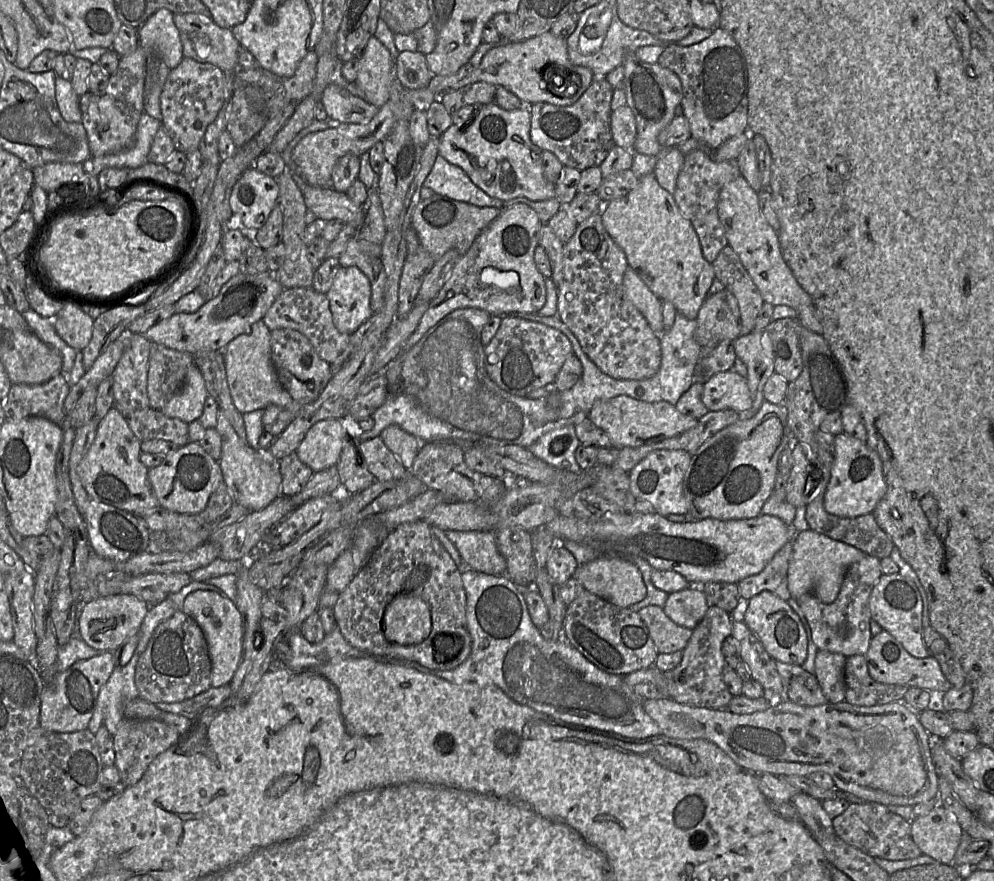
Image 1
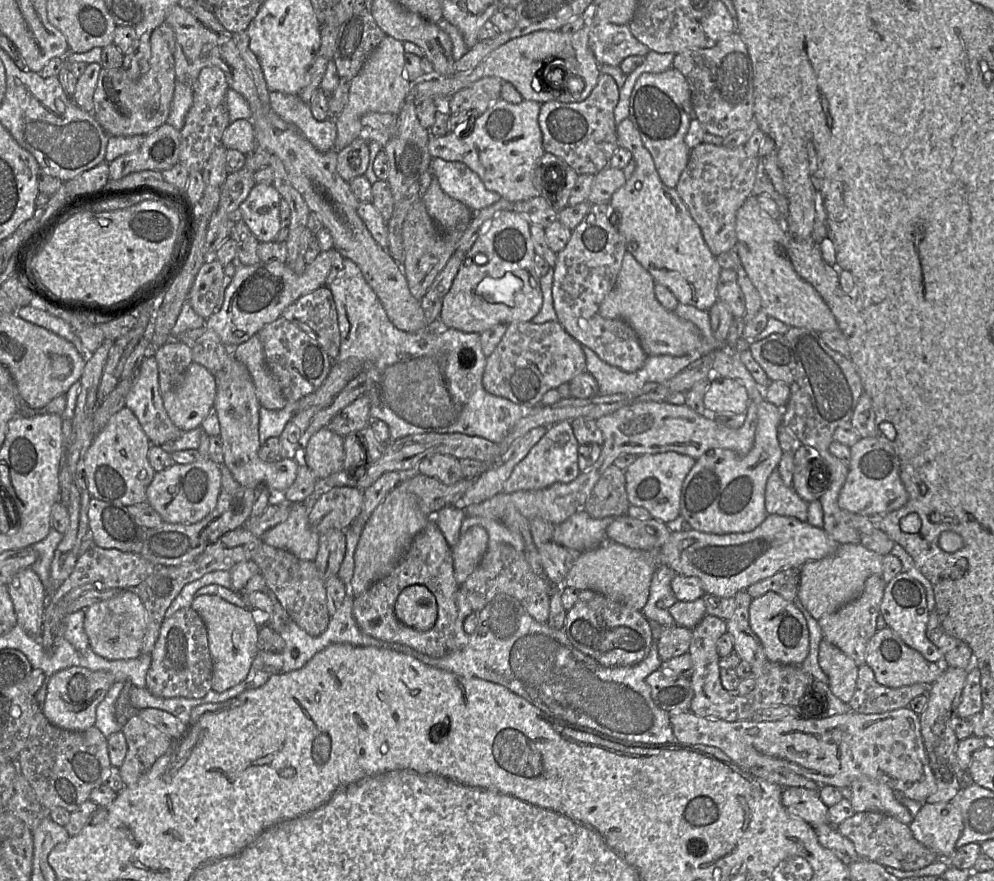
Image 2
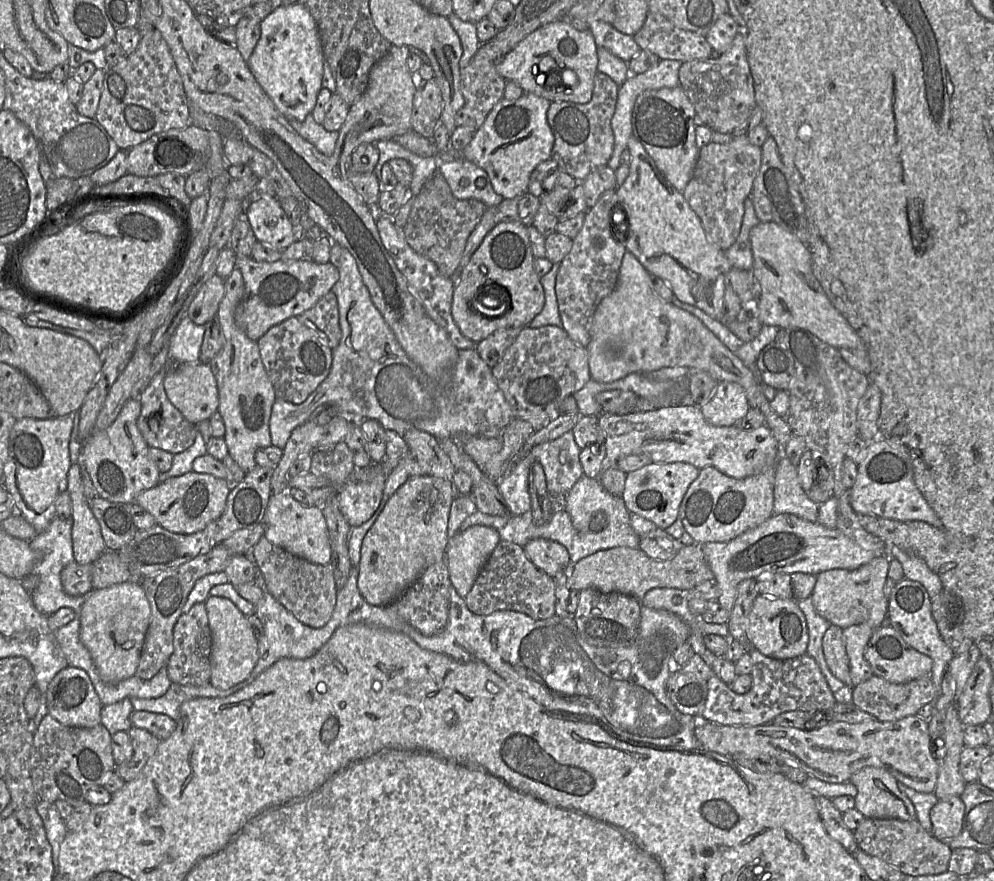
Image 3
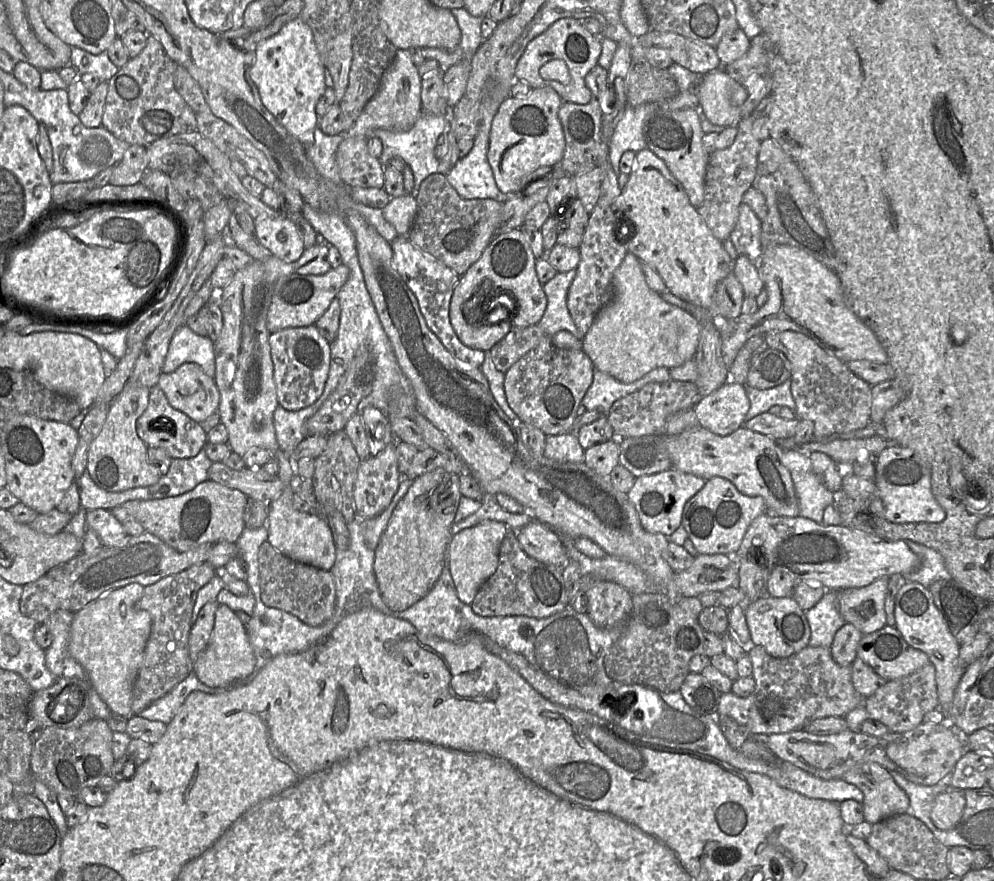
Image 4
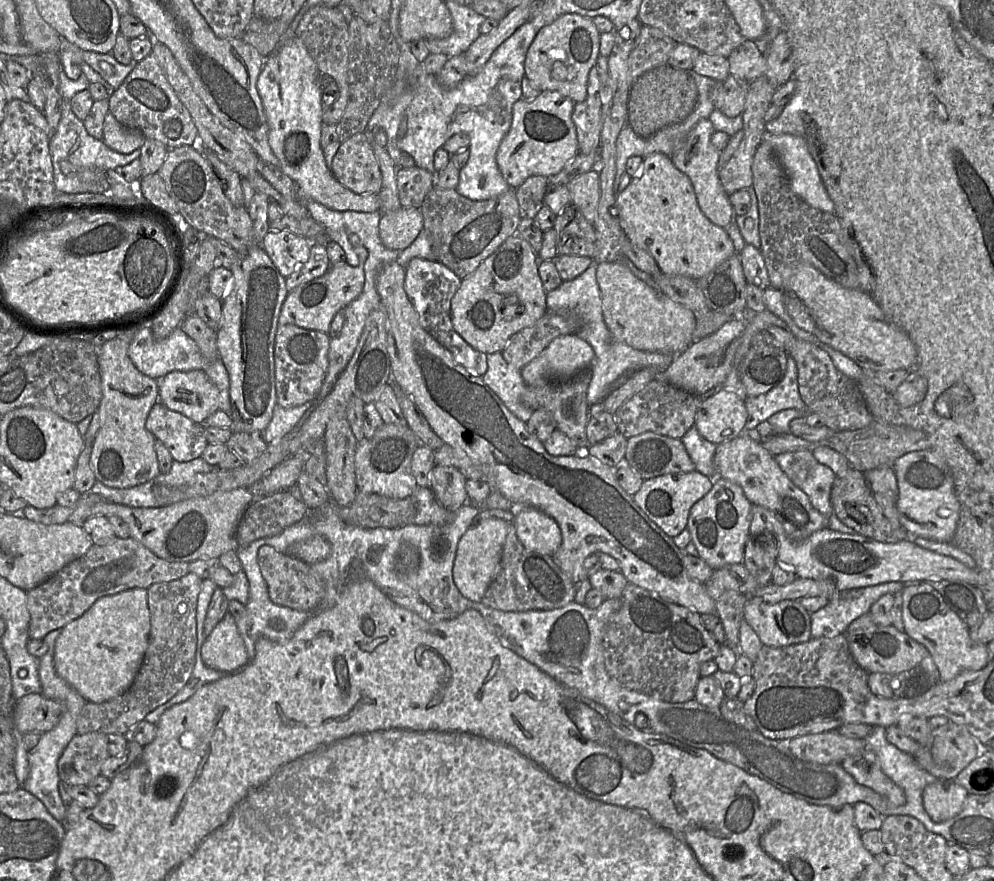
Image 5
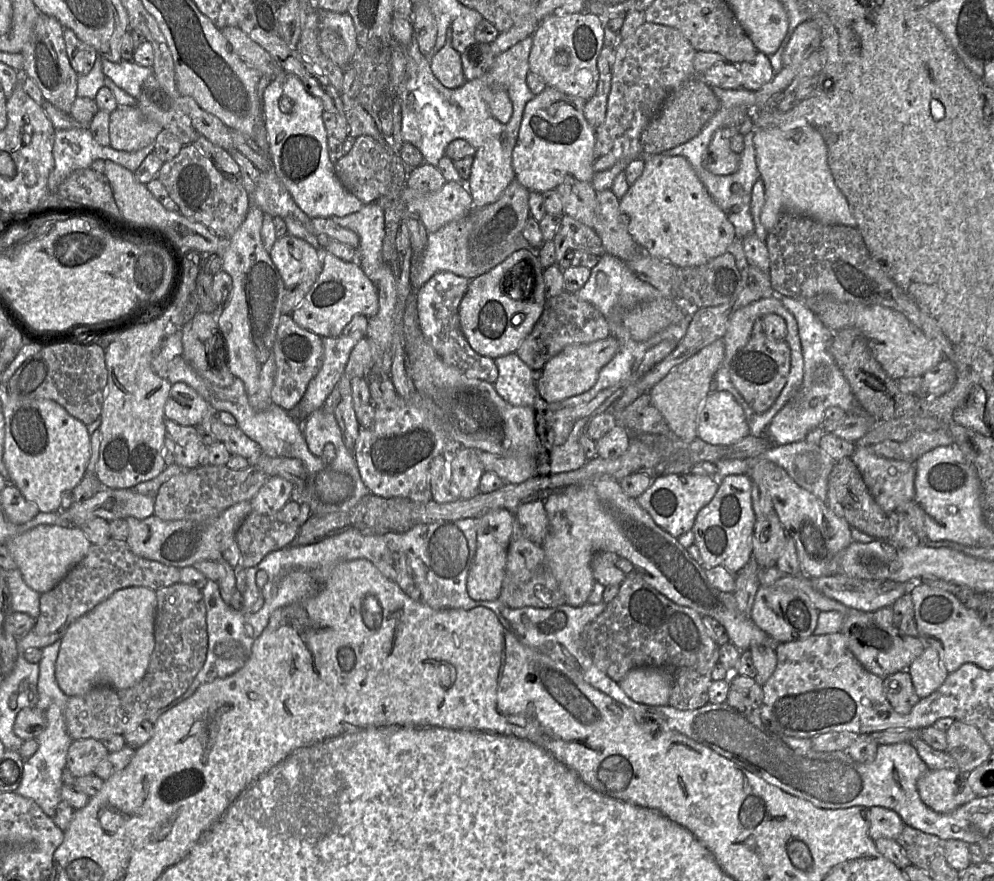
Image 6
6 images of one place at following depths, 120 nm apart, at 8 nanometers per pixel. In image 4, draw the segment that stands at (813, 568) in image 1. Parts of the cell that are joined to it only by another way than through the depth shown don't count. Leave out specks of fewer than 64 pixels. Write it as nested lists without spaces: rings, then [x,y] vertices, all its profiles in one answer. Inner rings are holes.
[[[887,577],[879,578],[870,585],[861,588],[830,590],[838,591],[838,609],[845,622],[854,625],[864,635],[878,631],[887,625],[885,613],[885,598],[888,588],[888,579],[889,578]]]

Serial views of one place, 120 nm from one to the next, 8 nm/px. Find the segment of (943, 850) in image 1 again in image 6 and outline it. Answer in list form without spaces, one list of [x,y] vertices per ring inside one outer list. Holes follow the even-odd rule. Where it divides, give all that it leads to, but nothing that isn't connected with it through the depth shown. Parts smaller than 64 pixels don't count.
[[[929,770],[918,779],[917,790],[922,802],[931,810],[941,814],[950,813],[977,798],[967,783],[966,774],[958,770]]]

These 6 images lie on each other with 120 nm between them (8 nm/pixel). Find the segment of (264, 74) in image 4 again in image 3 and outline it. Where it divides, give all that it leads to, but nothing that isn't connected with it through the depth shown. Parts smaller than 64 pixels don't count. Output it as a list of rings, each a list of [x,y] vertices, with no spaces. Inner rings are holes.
[[[282,4],[260,26],[261,36],[248,60],[249,68],[282,115],[303,121],[322,89],[325,58],[316,22],[305,4]]]

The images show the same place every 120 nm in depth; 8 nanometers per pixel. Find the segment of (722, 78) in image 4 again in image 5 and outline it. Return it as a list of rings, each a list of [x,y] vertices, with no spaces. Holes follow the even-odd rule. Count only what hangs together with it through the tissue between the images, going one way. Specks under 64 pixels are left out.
[[[731,75],[726,81],[718,82],[709,92],[714,109],[730,118],[739,116],[745,108],[747,83]]]

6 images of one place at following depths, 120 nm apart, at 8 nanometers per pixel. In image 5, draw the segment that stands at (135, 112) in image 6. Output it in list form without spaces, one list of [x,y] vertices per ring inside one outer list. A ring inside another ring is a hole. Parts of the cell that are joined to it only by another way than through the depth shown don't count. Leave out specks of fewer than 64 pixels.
[[[111,113],[106,114],[103,125],[103,142],[111,150],[120,154],[130,154],[140,149],[145,139],[140,131],[129,129],[120,124]]]

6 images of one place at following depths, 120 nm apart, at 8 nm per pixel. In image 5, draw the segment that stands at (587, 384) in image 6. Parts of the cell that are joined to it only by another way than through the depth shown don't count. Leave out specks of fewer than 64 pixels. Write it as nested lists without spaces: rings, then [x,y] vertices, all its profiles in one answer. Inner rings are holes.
[[[576,334],[562,335],[550,342],[548,347],[521,369],[527,386],[543,387],[553,381],[568,380],[590,367],[594,357],[591,345]]]

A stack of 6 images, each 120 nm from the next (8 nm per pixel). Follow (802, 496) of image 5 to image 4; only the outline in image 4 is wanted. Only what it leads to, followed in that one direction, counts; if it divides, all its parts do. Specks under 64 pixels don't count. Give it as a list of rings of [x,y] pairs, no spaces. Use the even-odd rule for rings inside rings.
[[[697,426],[679,435],[664,435],[664,439],[674,469],[695,474],[705,480],[716,476],[726,478],[742,494],[762,497],[768,514],[799,516],[793,480],[782,462],[784,449],[773,438],[744,426],[727,436]]]

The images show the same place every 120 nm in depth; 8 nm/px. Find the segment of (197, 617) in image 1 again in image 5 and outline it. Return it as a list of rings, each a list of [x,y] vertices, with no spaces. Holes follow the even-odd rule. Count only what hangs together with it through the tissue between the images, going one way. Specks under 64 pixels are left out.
[[[229,612],[207,636],[200,653],[205,666],[219,672],[237,672],[247,666],[245,644]]]

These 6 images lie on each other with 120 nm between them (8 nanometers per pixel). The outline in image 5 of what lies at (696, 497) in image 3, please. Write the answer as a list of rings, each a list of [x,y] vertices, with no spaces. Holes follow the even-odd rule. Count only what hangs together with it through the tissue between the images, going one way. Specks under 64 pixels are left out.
[[[725,478],[715,481],[711,490],[691,507],[687,522],[691,541],[694,543],[699,557],[712,569],[719,570],[726,565],[743,562],[745,546],[750,538],[752,507],[753,504],[745,496],[741,486]]]

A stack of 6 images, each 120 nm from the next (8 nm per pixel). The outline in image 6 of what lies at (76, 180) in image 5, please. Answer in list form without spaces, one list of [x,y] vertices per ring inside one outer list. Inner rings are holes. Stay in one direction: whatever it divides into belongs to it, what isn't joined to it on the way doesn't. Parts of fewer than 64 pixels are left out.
[[[72,128],[66,130],[56,130],[52,148],[54,168],[48,178],[48,190],[50,193],[57,193],[60,184],[74,171],[90,168],[95,160],[105,160],[117,163],[124,168],[134,172],[143,160],[153,153],[154,145],[150,144],[135,152],[117,151],[111,147],[99,145],[88,129]]]

